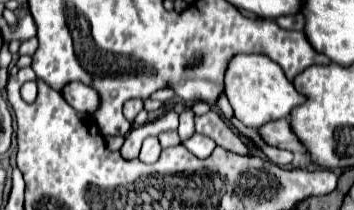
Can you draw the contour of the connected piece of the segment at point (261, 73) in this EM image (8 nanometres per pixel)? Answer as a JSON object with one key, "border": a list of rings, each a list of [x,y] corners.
{"border":[[[256,53],[234,55],[228,61],[224,73],[224,95],[234,109],[234,117],[246,127],[260,127],[260,123],[268,123],[270,119],[284,119],[296,105],[304,103],[306,99],[292,87],[278,63],[274,63],[266,55]]]}

